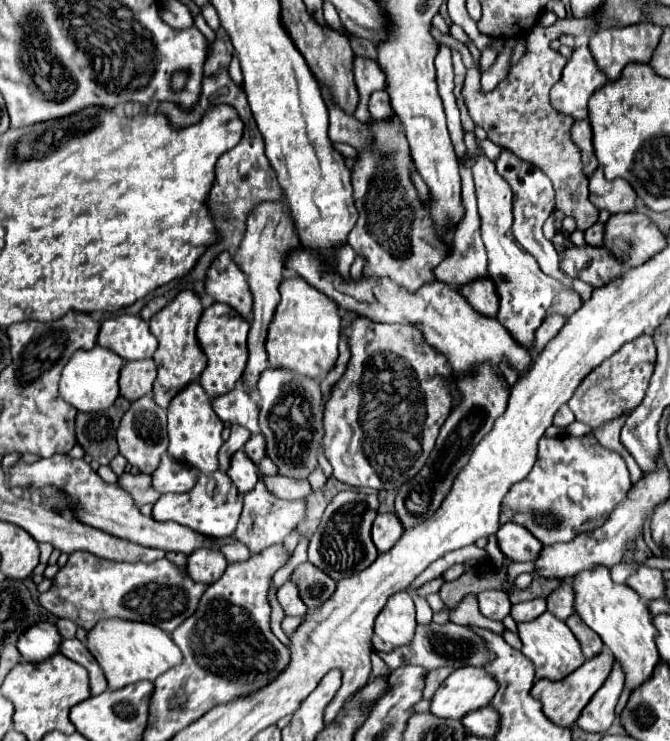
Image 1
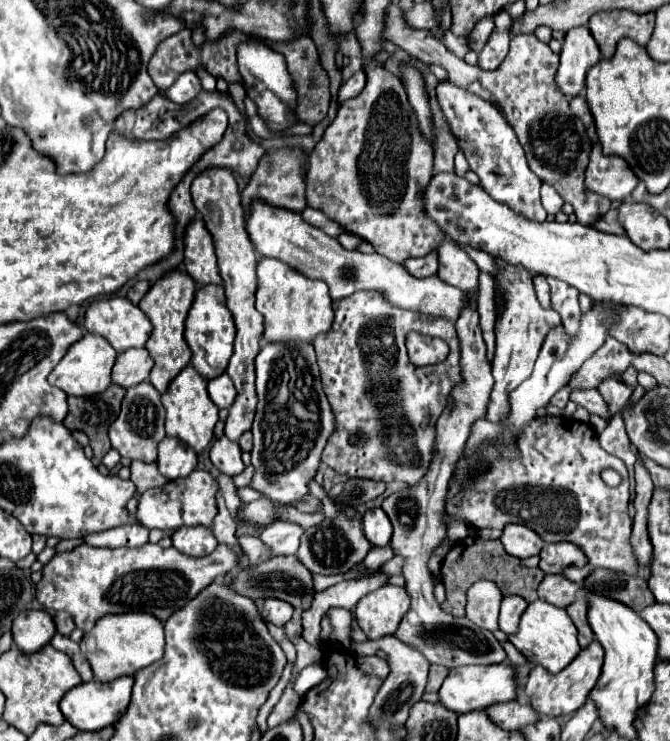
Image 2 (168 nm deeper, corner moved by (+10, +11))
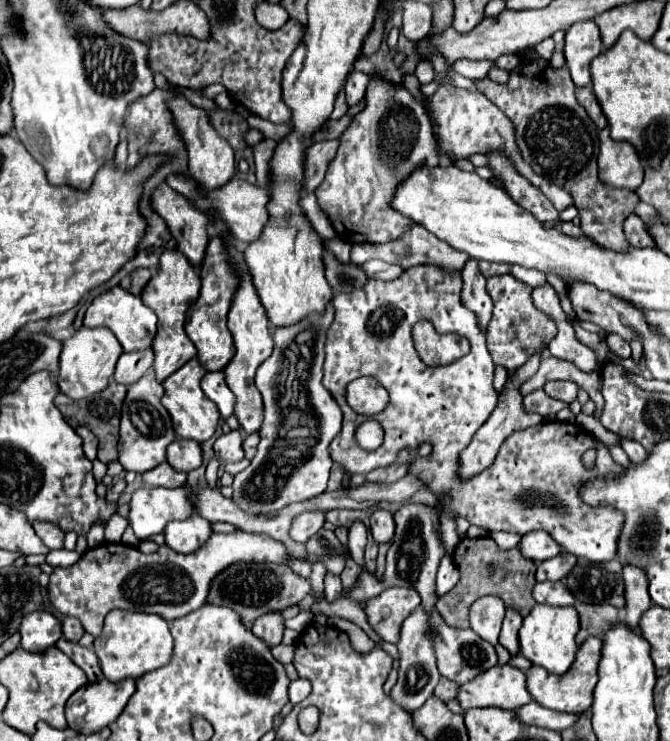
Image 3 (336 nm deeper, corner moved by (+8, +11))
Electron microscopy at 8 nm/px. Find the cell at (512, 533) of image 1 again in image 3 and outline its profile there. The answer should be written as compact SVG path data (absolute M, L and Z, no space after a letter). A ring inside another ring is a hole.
M529 532L519 542L519 548L523 548L523 556L527 556L535 562L549 560L563 552L563 548L551 536L547 536L547 532Z

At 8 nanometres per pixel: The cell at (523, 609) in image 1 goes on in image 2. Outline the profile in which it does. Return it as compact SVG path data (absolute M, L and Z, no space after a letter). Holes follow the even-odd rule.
M515 594L505 596L503 604L501 604L501 614L499 614L499 628L505 634L513 634L517 630L519 618L527 606L529 606L529 602L521 596L515 596Z

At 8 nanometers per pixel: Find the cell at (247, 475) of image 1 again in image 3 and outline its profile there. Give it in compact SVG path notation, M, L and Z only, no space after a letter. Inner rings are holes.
M231 430L229 434L221 434L215 440L215 458L221 462L239 462L243 458L243 434L239 430Z

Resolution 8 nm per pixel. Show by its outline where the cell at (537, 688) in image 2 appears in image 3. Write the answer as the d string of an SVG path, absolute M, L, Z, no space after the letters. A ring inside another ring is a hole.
M595 636L595 638L587 638L577 652L577 658L573 662L573 666L565 672L565 674L551 674L541 666L531 666L527 670L527 688L533 696L533 700L545 708L551 710L559 710L559 712L575 712L581 714L585 710L589 710L589 706L593 704L593 688L597 684L597 664L601 658L601 648L603 648L603 638Z

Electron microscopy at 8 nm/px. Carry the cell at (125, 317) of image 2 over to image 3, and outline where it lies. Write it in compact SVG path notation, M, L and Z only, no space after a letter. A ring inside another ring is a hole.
M115 286L103 294L99 294L91 306L85 312L83 326L87 328L97 328L97 326L107 326L119 340L125 352L135 352L135 350L145 350L151 346L153 336L157 332L157 316L147 308L139 296L133 296L131 292L123 290L121 286Z

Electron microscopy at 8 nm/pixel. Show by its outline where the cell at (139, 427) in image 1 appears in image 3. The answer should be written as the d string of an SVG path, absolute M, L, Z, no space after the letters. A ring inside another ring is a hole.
M147 372L139 382L129 386L123 416L121 416L121 438L119 438L119 462L127 472L143 474L167 460L167 446L175 440L175 430L169 412L161 404L163 386L157 382L155 372Z

